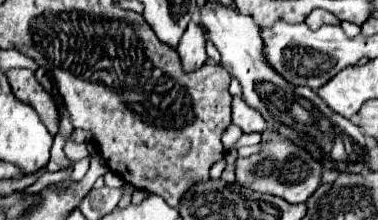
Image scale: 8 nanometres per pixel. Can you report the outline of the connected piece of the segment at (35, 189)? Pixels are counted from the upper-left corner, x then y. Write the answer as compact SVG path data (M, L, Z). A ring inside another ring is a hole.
M70 165L68 168L64 170L57 171L54 173L46 172L34 184L25 188L23 192L24 194L40 193L44 188L50 185L58 184L64 181L65 179L70 178L71 173L72 173L72 165Z

